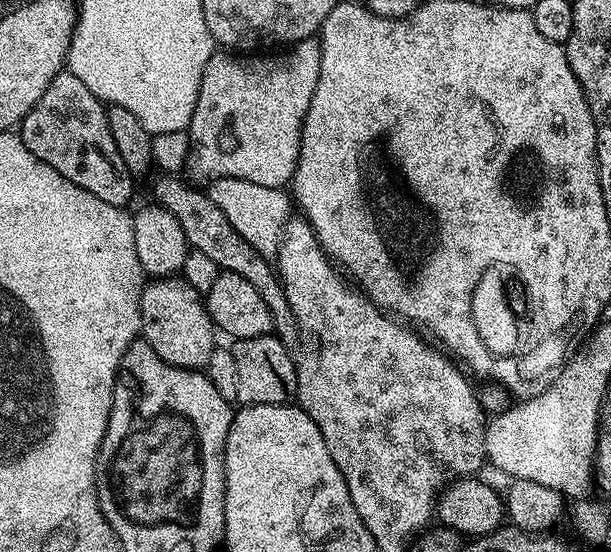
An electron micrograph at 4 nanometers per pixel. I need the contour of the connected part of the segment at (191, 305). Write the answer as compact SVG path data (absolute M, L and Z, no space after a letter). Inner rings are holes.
M156 278L145 283L140 295L140 331L142 339L162 358L162 362L174 368L203 369L204 363L212 356L212 332L214 325L208 317L208 305L202 299L201 293L194 290L182 278Z

